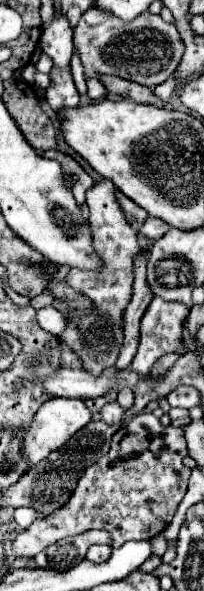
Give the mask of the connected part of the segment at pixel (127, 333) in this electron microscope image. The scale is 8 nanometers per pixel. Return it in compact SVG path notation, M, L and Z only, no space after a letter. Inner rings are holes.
M138 254L136 256L134 294L132 294L132 300L130 300L130 304L126 308L126 314L124 314L124 344L120 348L120 356L118 356L118 362L116 362L118 370L126 370L130 366L132 358L136 356L138 340L140 340L140 320L142 320L148 304L154 298L152 290L148 290L148 284L144 282L146 260L148 260L148 254Z

